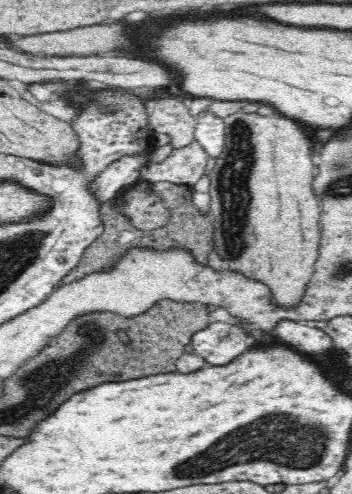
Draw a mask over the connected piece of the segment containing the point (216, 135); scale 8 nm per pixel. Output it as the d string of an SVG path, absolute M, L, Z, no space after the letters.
M202 112L195 127L195 139L204 148L204 152L213 158L218 157L225 148L225 123L213 113Z

